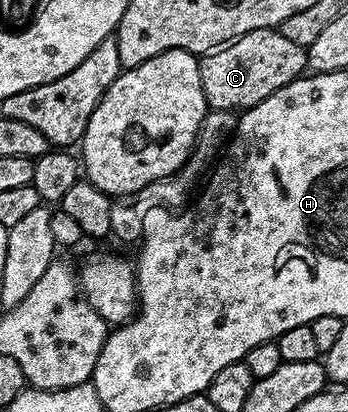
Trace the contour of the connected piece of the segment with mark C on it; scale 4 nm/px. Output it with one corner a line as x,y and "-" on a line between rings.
278,28
249,31
249,35
239,37
229,45
202,54
199,61
201,87
212,110
252,109
261,103
261,99
273,95
273,91
304,76
306,69
306,48
285,39

